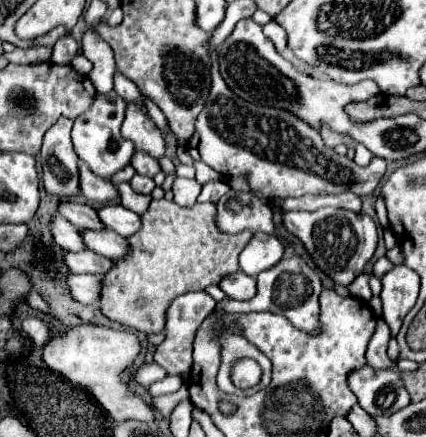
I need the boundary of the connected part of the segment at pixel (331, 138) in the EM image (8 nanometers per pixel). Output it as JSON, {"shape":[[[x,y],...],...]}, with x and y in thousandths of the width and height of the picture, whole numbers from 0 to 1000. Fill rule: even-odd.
{"shape":[[[763,288],[754,293],[754,311],[758,311],[758,320],[763,320],[763,330],[772,334],[772,339],[786,339],[791,330],[824,330],[824,316],[815,316],[815,311],[805,311],[805,307],[786,307],[786,302],[777,302],[777,297],[768,297]]]}

